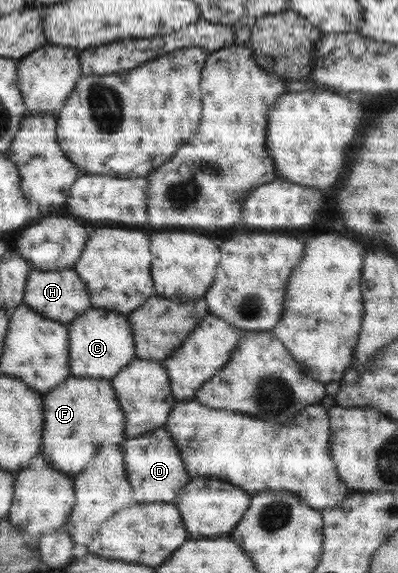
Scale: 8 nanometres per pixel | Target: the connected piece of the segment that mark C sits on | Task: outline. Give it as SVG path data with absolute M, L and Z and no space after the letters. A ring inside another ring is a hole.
M90 307L67 328L70 375L80 378L111 379L121 368L135 358L133 336L126 316L113 310Z

